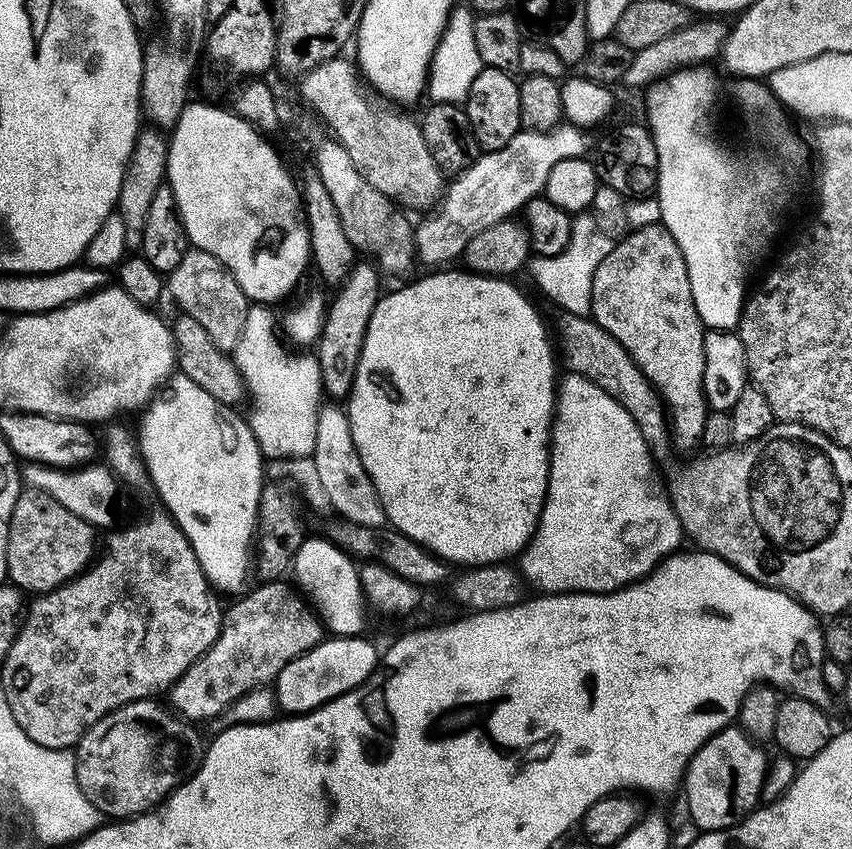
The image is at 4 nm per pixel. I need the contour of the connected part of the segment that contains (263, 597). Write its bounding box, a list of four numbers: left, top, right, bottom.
[166,583,322,722]

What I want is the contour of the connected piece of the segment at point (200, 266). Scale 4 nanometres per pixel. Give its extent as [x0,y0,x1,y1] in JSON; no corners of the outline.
[166,246,250,353]

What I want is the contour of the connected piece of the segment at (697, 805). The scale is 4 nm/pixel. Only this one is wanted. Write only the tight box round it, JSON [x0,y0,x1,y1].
[682,726,768,833]

